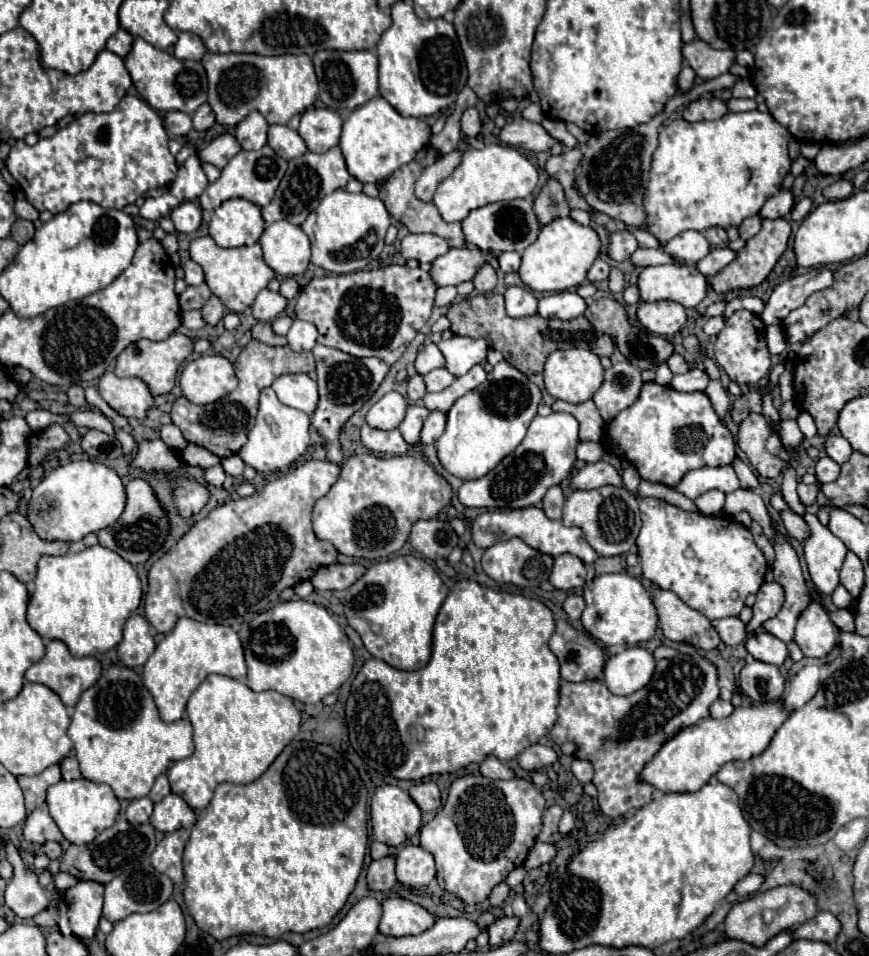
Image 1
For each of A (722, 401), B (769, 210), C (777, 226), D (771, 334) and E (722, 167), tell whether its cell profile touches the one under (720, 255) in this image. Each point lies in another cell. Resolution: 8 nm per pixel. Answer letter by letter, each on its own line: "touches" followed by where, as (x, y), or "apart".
A: apart
B: apart
C: touches (724, 267)
D: apart
E: apart

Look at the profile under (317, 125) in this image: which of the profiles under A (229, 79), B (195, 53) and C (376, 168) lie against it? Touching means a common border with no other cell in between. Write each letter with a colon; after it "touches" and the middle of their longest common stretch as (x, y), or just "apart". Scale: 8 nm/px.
A: touches (305, 110)
B: apart
C: touches (340, 131)

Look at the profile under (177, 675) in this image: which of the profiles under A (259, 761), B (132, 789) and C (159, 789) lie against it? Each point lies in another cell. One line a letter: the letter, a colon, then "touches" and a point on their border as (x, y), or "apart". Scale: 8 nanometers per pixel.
A: touches (203, 680)
B: touches (155, 704)
C: apart

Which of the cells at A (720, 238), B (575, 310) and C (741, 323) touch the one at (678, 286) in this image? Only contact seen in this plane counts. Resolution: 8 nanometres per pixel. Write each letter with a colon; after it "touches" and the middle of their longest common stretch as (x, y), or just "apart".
A: apart
B: apart
C: apart

